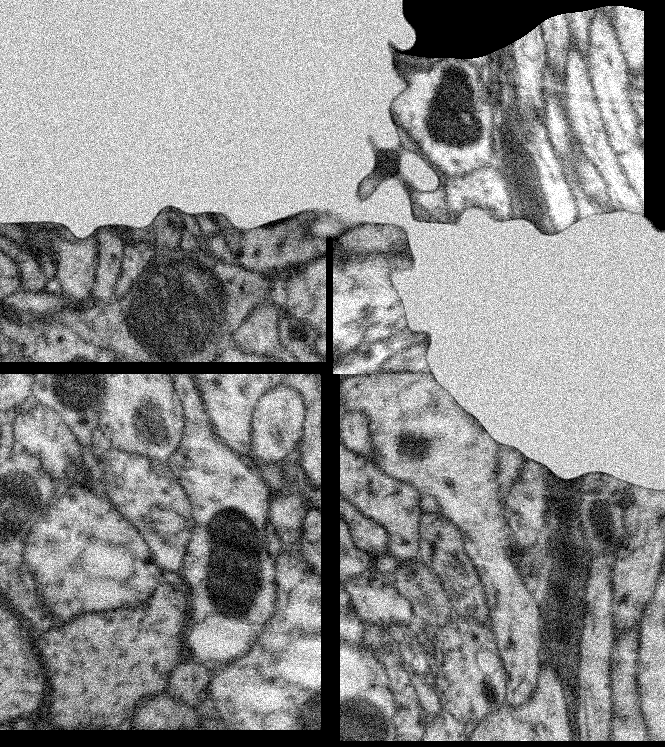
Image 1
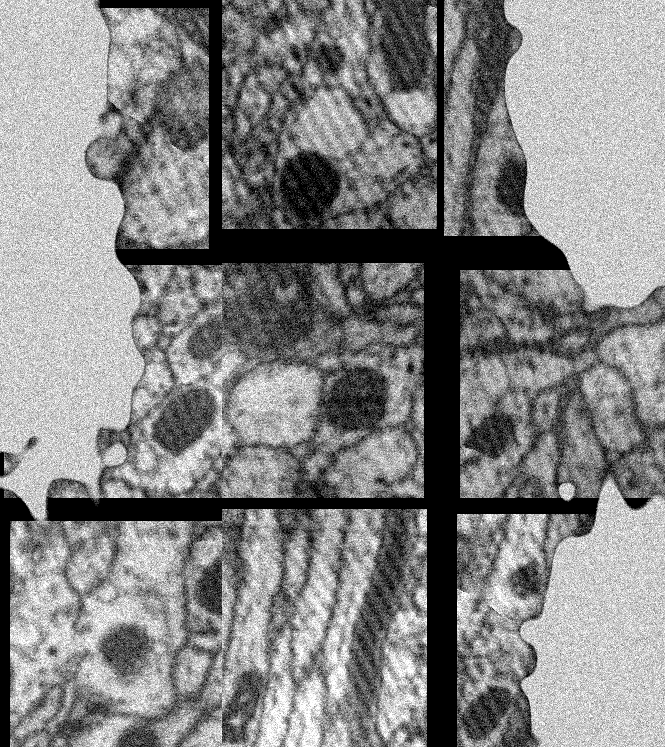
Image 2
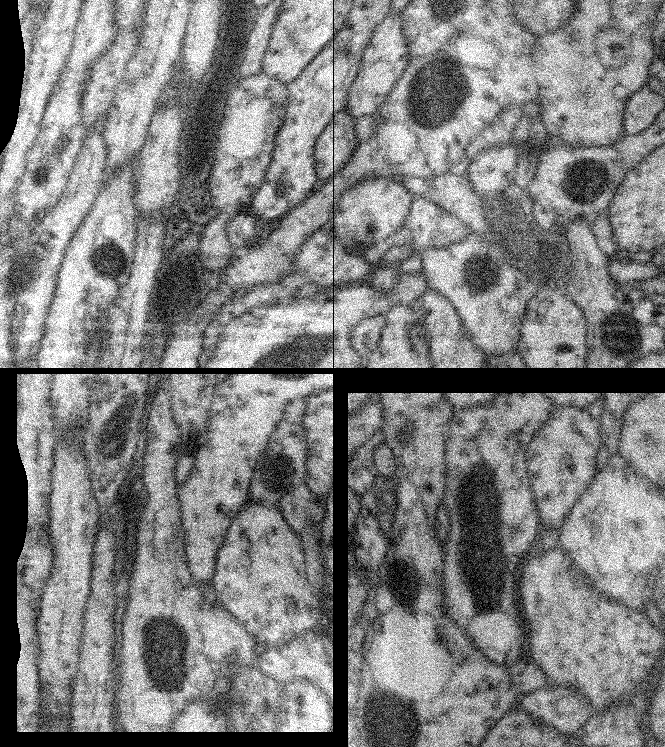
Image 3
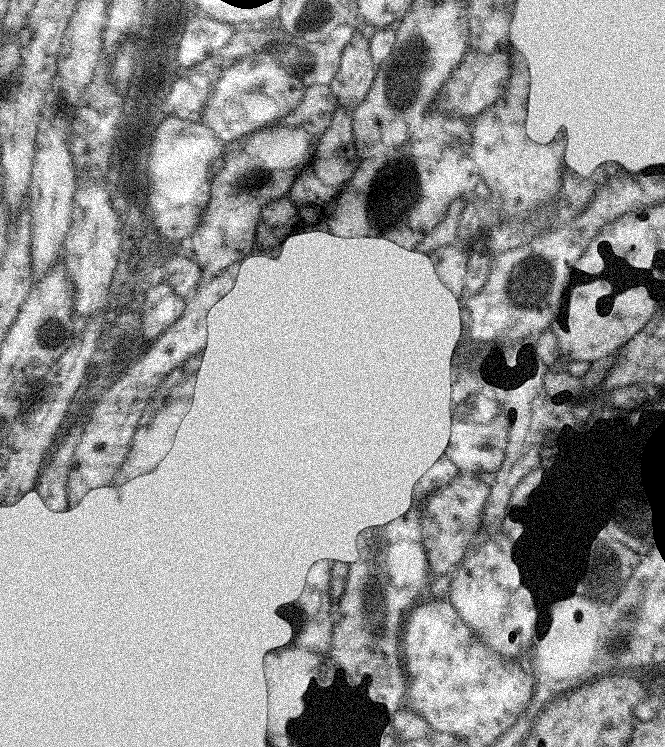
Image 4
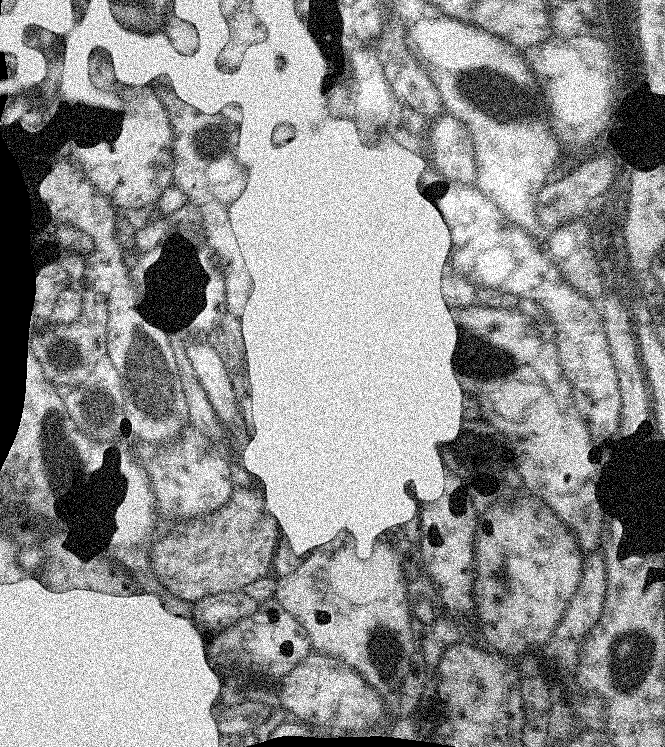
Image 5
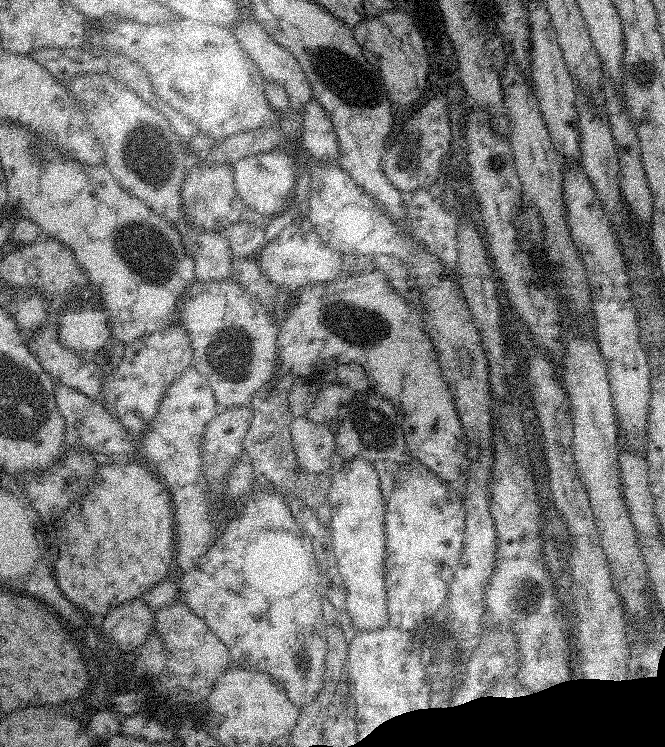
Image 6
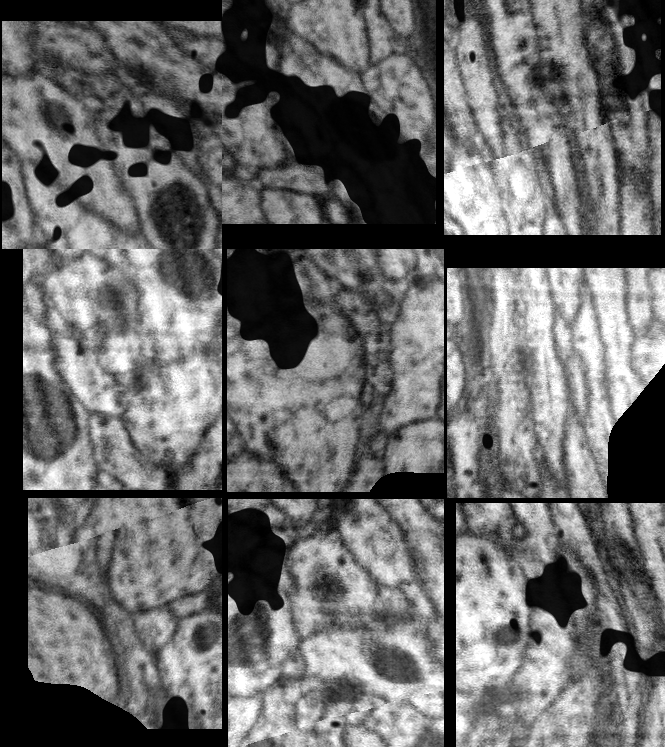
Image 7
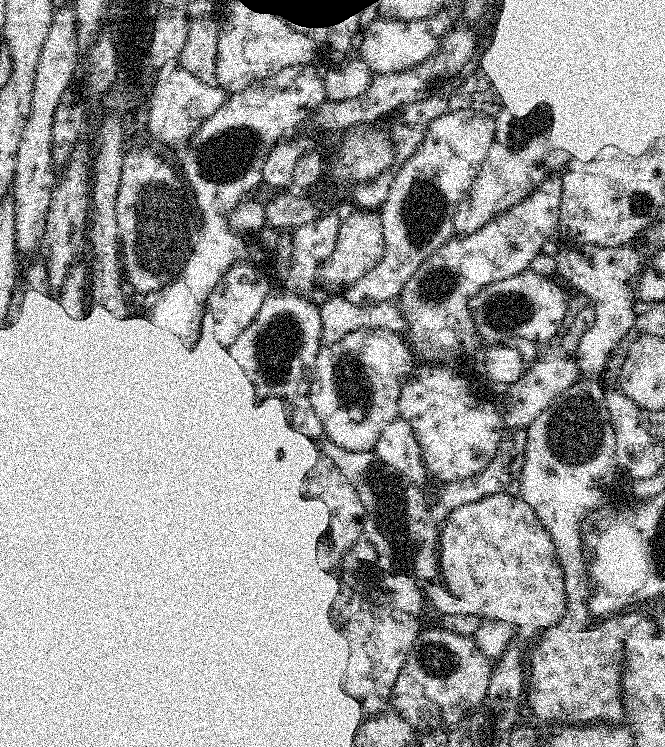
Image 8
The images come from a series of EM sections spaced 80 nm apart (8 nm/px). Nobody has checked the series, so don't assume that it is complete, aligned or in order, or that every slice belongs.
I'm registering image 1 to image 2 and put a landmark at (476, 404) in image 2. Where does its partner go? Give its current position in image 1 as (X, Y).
(432, 418)

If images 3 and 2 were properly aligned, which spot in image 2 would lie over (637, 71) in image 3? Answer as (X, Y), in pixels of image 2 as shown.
(176, 622)

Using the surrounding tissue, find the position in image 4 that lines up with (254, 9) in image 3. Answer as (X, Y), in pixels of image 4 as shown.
(183, 58)

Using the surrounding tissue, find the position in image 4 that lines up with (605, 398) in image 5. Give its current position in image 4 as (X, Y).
(79, 487)

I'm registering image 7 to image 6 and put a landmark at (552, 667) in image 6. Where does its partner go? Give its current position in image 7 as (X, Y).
(613, 745)

